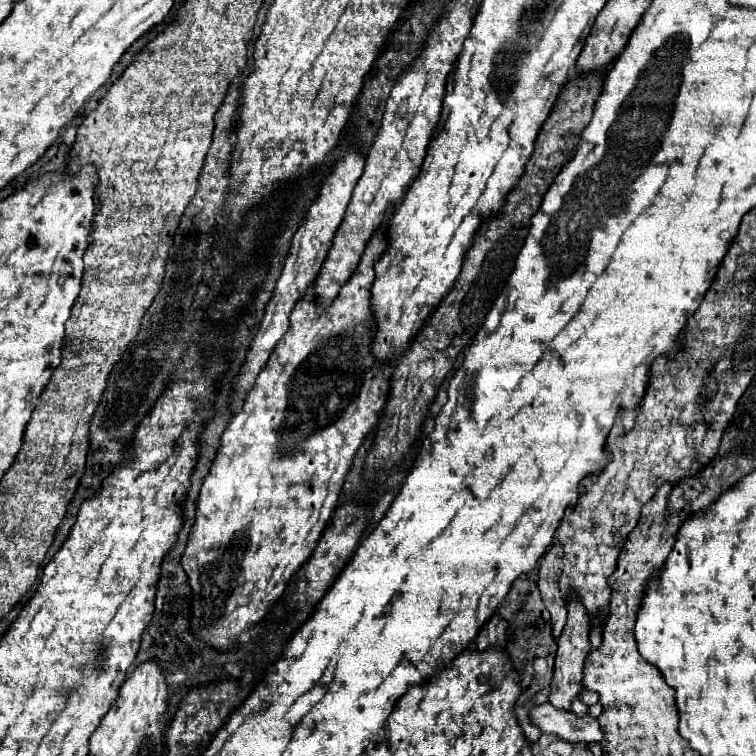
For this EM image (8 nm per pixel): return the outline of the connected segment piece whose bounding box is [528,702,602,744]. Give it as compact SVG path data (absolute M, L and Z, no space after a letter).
M550 702L534 706L530 710L530 720L536 728L540 728L546 734L556 734L562 740L568 742L600 742L602 740L602 730L596 718L592 716L576 716L566 710L558 710L550 706Z

